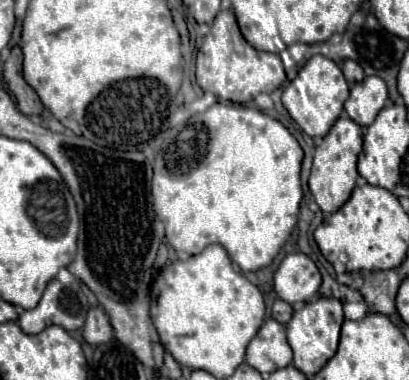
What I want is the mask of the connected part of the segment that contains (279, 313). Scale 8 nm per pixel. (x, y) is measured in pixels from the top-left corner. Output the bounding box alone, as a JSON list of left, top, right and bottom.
[272,300,294,324]

